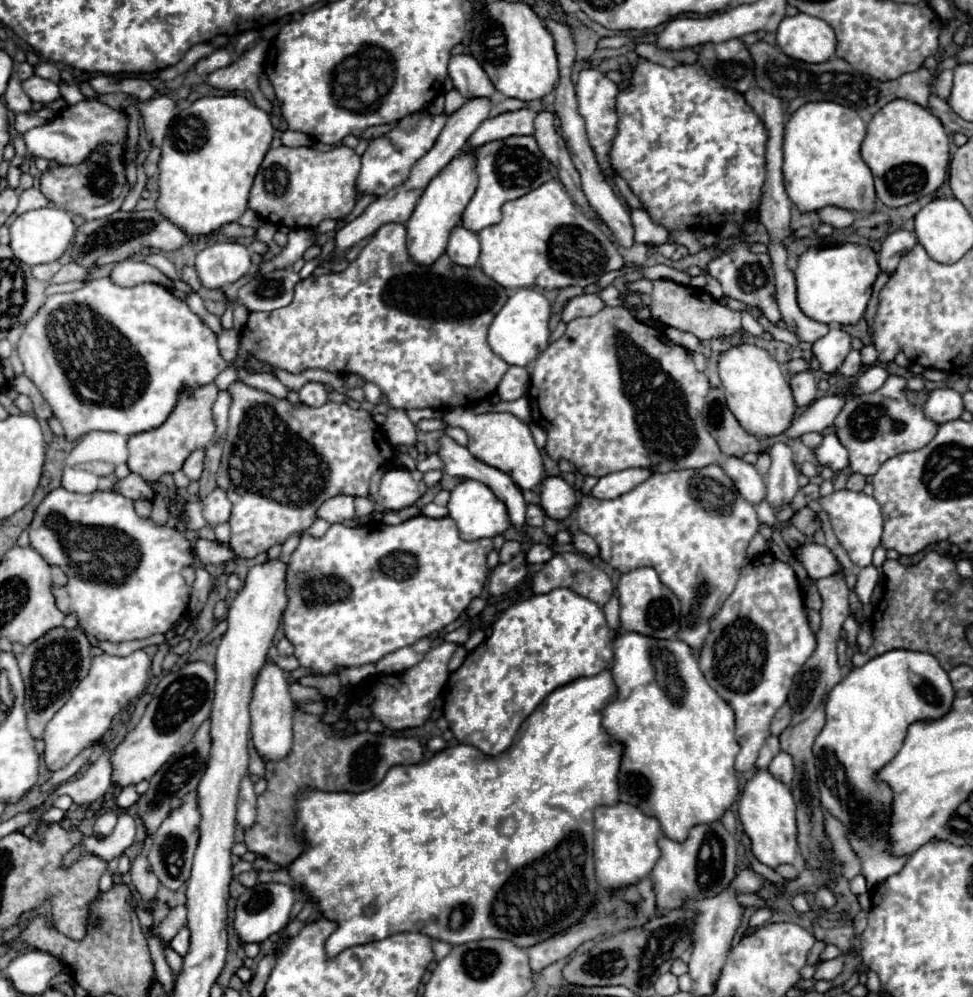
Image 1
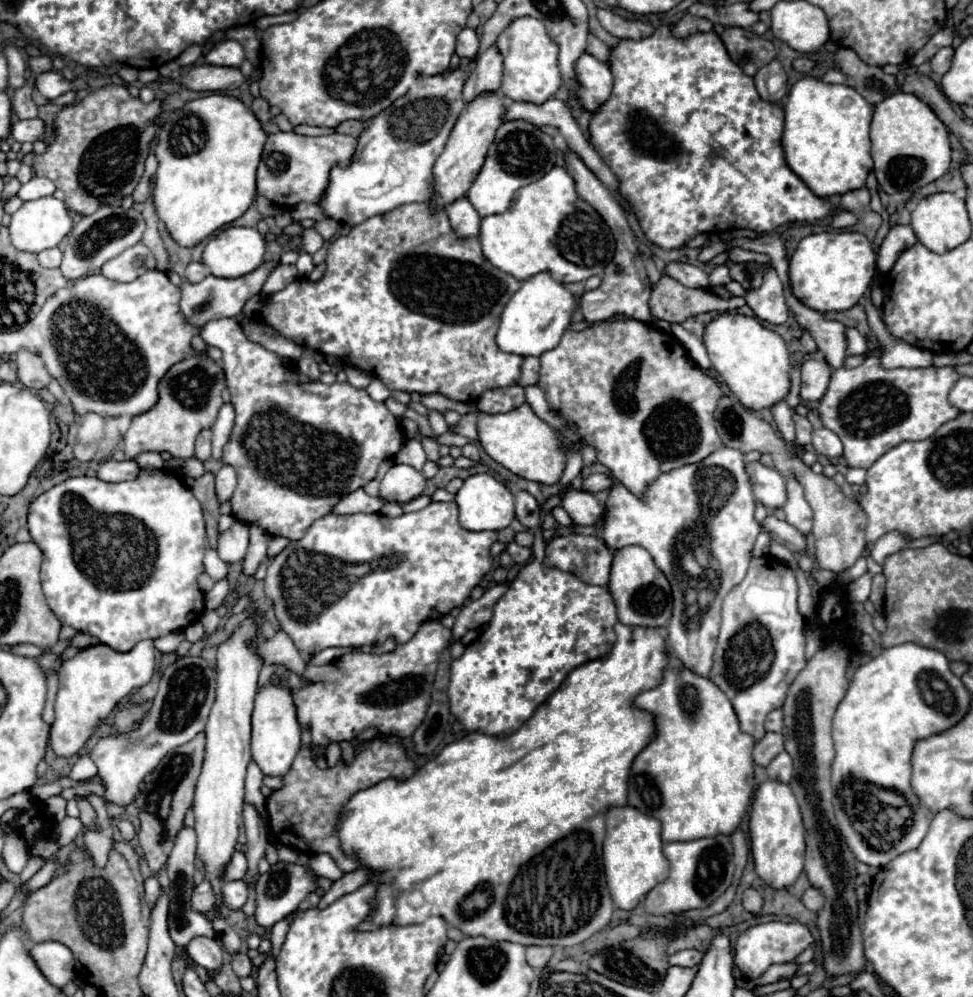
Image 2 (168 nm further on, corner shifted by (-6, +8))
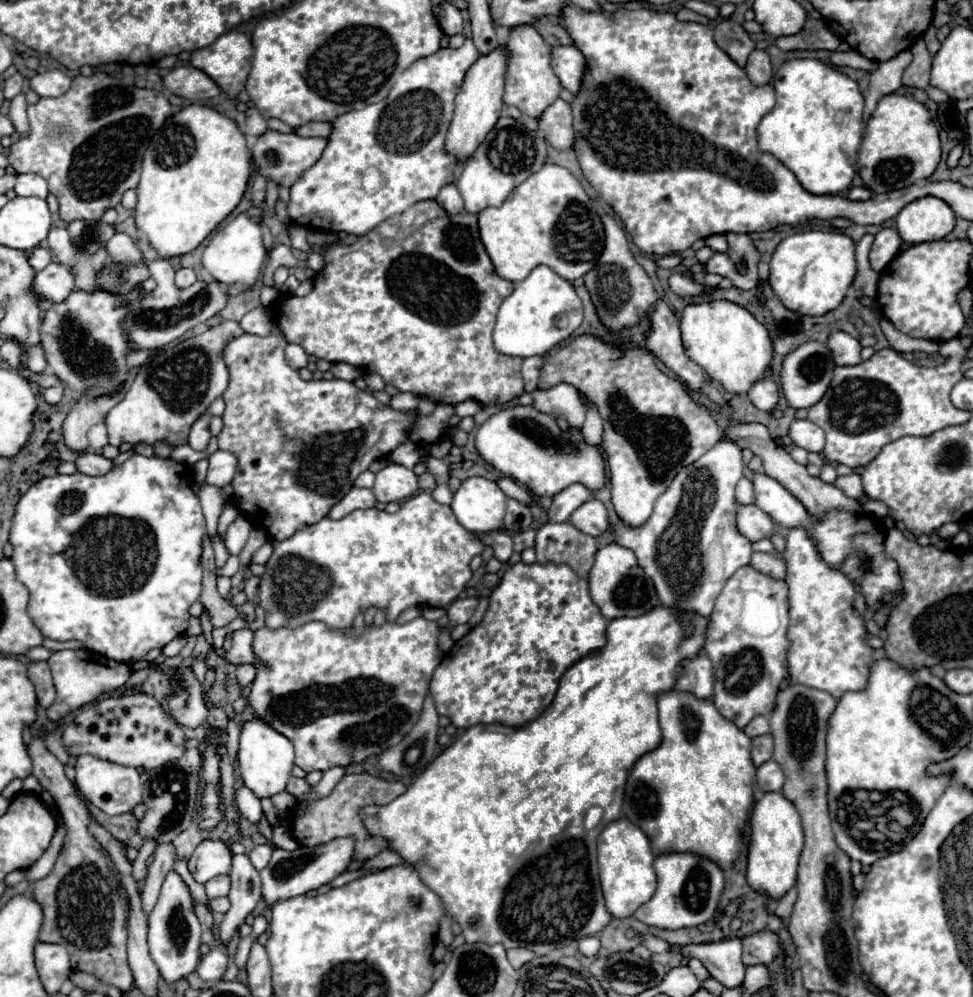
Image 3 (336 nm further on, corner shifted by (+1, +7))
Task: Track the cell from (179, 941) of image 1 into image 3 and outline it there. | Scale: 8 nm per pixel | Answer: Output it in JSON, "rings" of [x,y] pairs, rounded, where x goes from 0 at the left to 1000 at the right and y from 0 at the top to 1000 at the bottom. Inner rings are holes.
{"rings":[[[218,952],[214,954],[212,958],[208,958],[203,962],[203,968],[201,968],[201,978],[208,982],[208,984],[224,984],[230,974],[232,974],[232,966],[234,966],[234,958],[230,952]]]}

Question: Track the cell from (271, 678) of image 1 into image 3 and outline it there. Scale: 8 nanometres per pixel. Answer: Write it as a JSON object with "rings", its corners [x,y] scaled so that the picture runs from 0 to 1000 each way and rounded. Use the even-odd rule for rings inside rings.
{"rings":[[[259,721],[249,727],[245,765],[247,765],[251,787],[257,789],[265,799],[280,799],[282,795],[294,791],[298,773],[302,769],[302,749],[296,743],[296,739],[286,735],[271,721]]]}

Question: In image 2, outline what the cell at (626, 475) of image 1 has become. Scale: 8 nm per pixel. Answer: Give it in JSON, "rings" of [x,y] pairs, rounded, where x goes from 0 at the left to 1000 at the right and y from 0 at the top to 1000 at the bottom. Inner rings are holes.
{"rings":[[[609,475],[609,477],[605,477],[605,479],[599,481],[597,491],[612,495],[612,493],[622,491],[622,489],[626,489],[626,487],[628,487],[628,479],[626,479],[626,477],[622,477],[622,475]]]}

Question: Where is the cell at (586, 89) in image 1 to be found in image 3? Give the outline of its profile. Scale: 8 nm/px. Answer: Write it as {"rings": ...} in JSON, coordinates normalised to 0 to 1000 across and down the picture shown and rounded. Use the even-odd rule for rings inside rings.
{"rings":[[[569,47],[567,49],[567,69],[576,79],[578,87],[592,95],[598,87],[598,77],[604,69],[602,57],[592,47]]]}

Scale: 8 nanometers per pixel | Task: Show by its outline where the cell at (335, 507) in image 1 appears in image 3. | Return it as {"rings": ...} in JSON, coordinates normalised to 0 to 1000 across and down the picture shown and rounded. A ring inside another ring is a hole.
{"rings":[[[362,490],[360,494],[356,494],[337,515],[339,521],[351,521],[358,515],[366,513],[366,511],[380,511],[386,507],[386,498],[380,490]]]}

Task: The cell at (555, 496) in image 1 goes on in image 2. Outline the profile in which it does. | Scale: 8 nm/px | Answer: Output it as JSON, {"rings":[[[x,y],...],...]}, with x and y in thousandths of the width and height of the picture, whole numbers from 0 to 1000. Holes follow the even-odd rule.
{"rings":[[[583,491],[577,508],[583,512],[587,522],[595,528],[612,528],[618,524],[622,508],[605,493],[599,491]]]}

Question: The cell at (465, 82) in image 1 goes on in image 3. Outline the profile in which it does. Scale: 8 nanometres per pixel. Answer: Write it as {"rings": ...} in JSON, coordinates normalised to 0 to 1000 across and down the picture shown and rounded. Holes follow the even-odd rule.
{"rings":[[[456,3],[454,13],[452,13],[450,21],[452,21],[454,31],[456,31],[460,37],[471,35],[471,33],[475,33],[475,31],[477,31],[475,15],[473,15],[473,11],[471,11],[467,5],[462,5],[462,3]]]}

